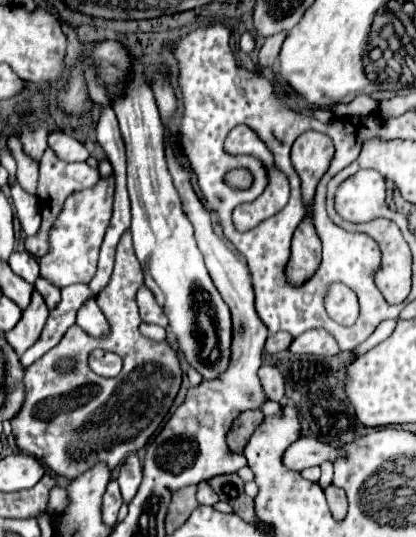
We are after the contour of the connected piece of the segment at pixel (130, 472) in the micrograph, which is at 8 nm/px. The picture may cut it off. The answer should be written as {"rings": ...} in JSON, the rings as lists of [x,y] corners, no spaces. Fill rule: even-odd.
{"rings":[[[130,454],[126,458],[126,462],[122,464],[118,482],[120,482],[120,490],[122,490],[124,504],[130,504],[130,500],[138,492],[138,486],[142,484],[142,464],[140,464],[140,460],[138,460],[136,454]]]}

